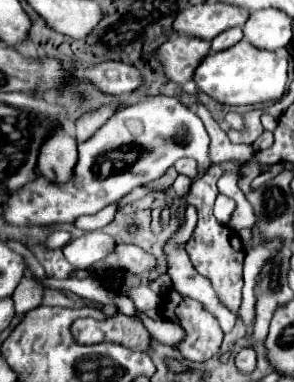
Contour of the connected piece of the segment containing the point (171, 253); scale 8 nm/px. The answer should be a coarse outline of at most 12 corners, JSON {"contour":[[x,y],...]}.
{"contour":[[194,207],[166,241],[164,255],[174,289],[202,301],[230,333],[236,315],[220,305],[210,281],[184,251],[196,221]]}

